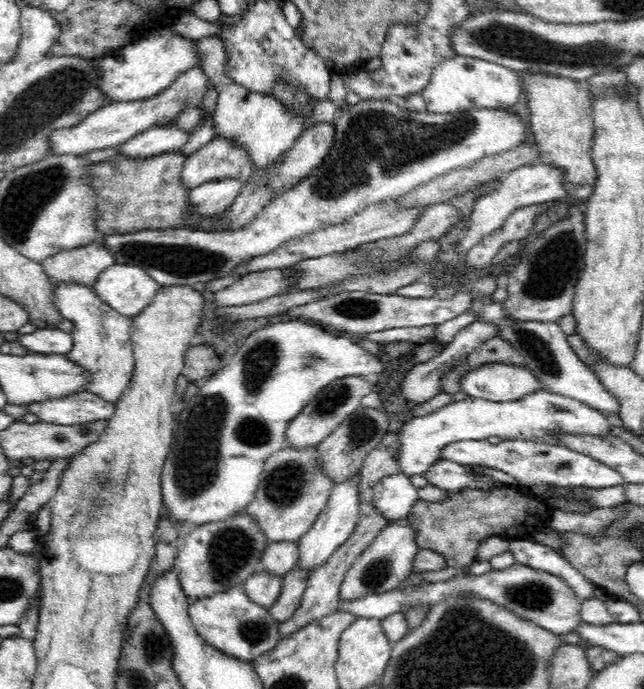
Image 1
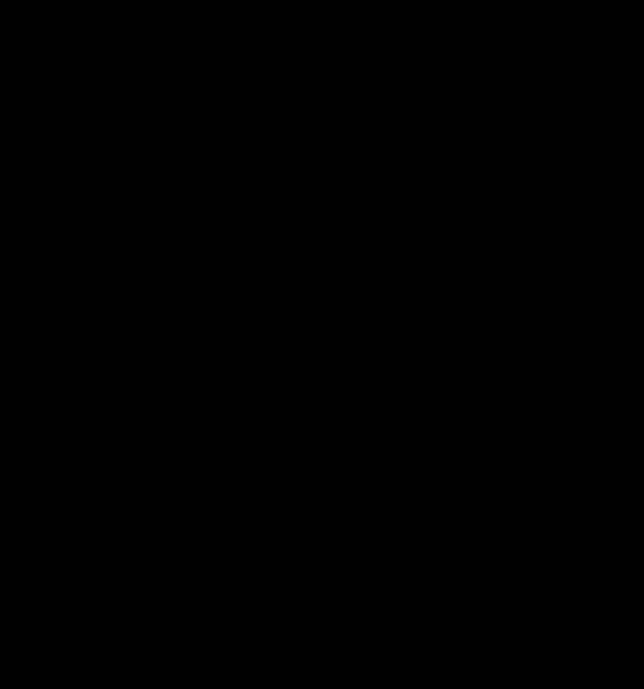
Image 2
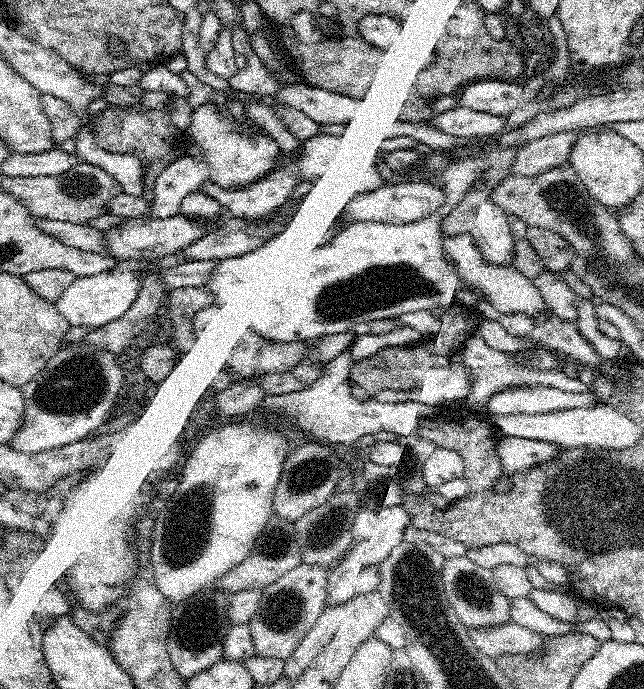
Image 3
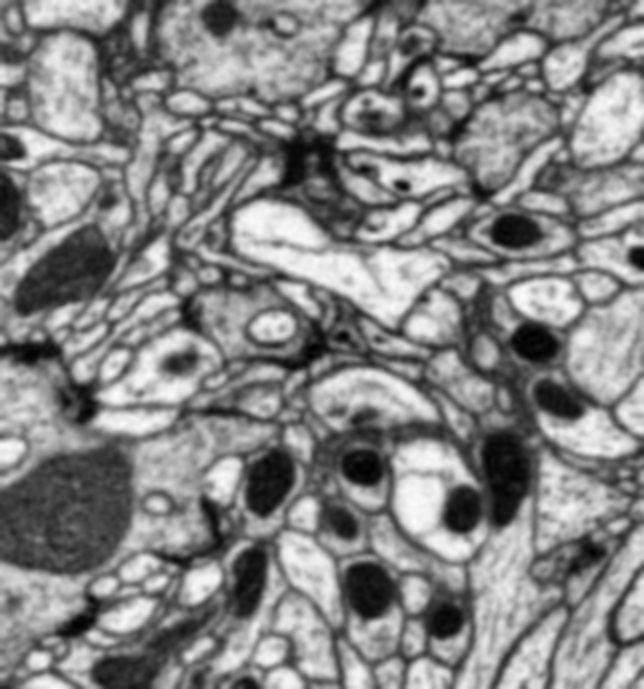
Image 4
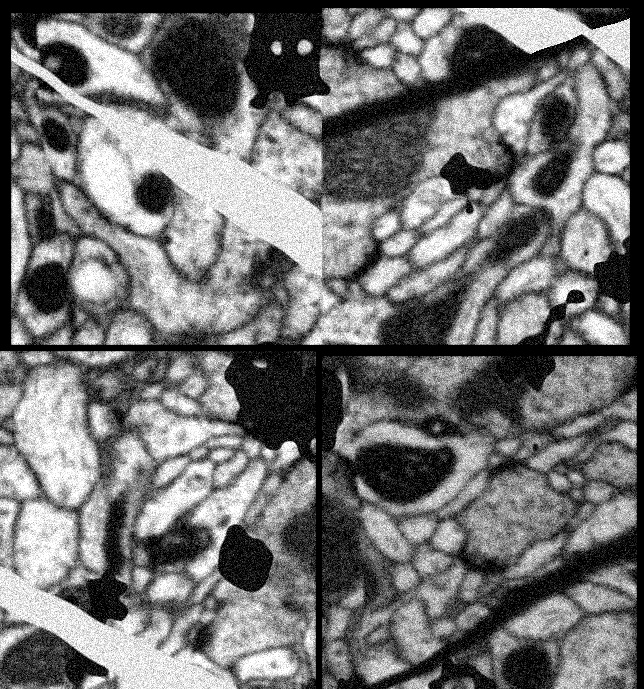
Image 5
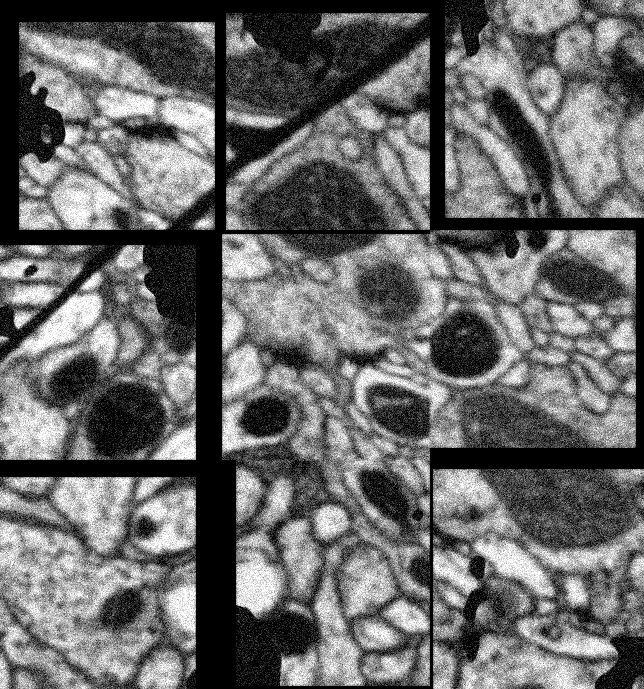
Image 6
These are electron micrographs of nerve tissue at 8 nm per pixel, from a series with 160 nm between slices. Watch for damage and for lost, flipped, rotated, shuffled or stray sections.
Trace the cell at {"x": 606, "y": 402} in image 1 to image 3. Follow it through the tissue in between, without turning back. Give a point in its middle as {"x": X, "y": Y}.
{"x": 372, "y": 270}

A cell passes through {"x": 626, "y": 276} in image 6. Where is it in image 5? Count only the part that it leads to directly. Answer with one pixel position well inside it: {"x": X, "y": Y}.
{"x": 46, "y": 541}

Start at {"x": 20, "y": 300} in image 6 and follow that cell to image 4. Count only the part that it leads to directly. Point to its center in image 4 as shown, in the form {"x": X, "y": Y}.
{"x": 461, "y": 250}

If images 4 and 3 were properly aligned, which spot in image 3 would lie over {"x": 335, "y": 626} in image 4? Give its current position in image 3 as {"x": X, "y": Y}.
{"x": 312, "y": 645}

